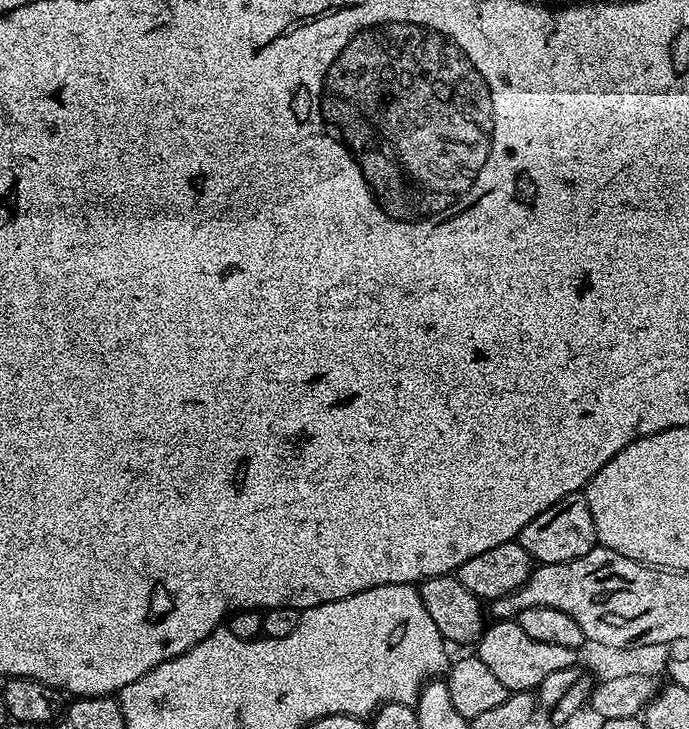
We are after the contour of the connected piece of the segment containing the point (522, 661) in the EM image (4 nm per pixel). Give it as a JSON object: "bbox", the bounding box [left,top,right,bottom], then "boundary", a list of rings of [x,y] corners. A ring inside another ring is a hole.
{"bbox":[474,619,578,693],"boundary":[[[515,619],[489,623],[475,645],[474,655],[482,662],[486,662],[486,667],[497,676],[502,686],[508,688],[509,693],[532,692],[539,689],[540,683],[548,675],[558,674],[558,670],[576,668],[578,664],[576,662],[577,649],[537,642],[535,638],[530,638],[522,630],[522,626],[516,624]]]}

